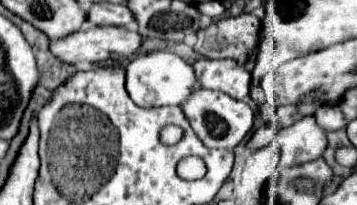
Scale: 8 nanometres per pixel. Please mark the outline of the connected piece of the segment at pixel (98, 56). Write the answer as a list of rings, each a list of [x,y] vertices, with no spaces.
[[[89,27],[67,35],[67,39],[51,41],[51,51],[65,63],[105,63],[131,57],[143,37],[123,27]]]

